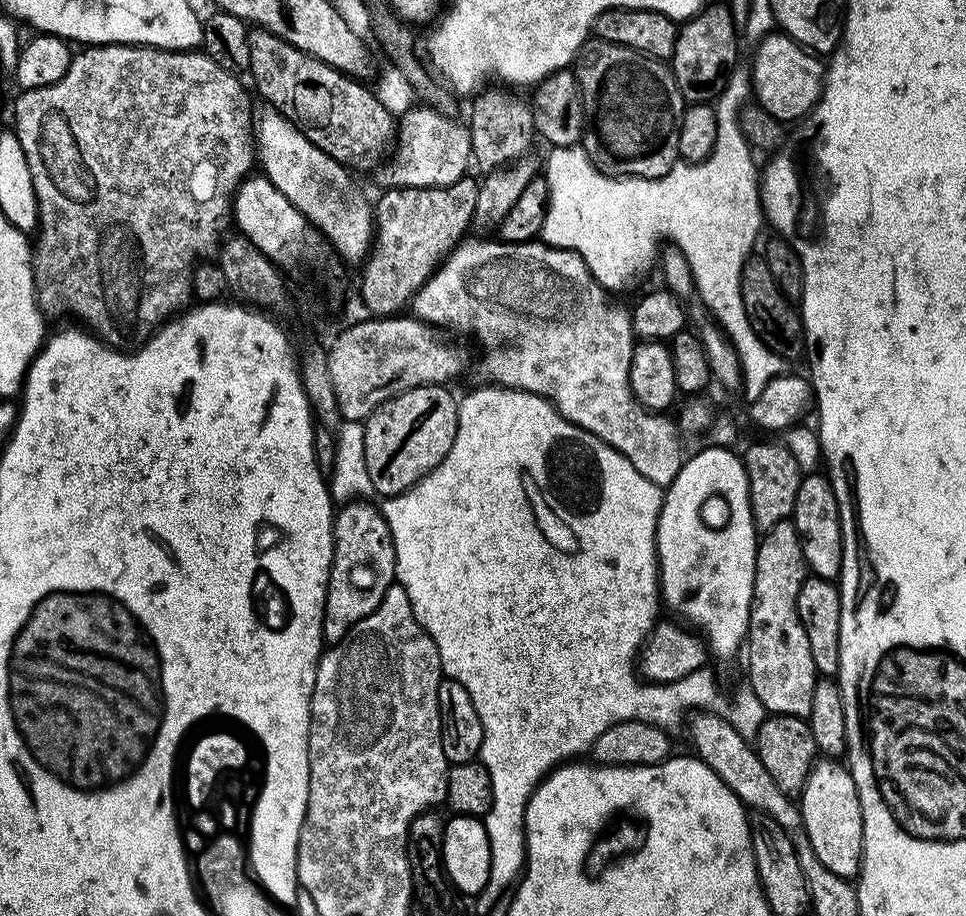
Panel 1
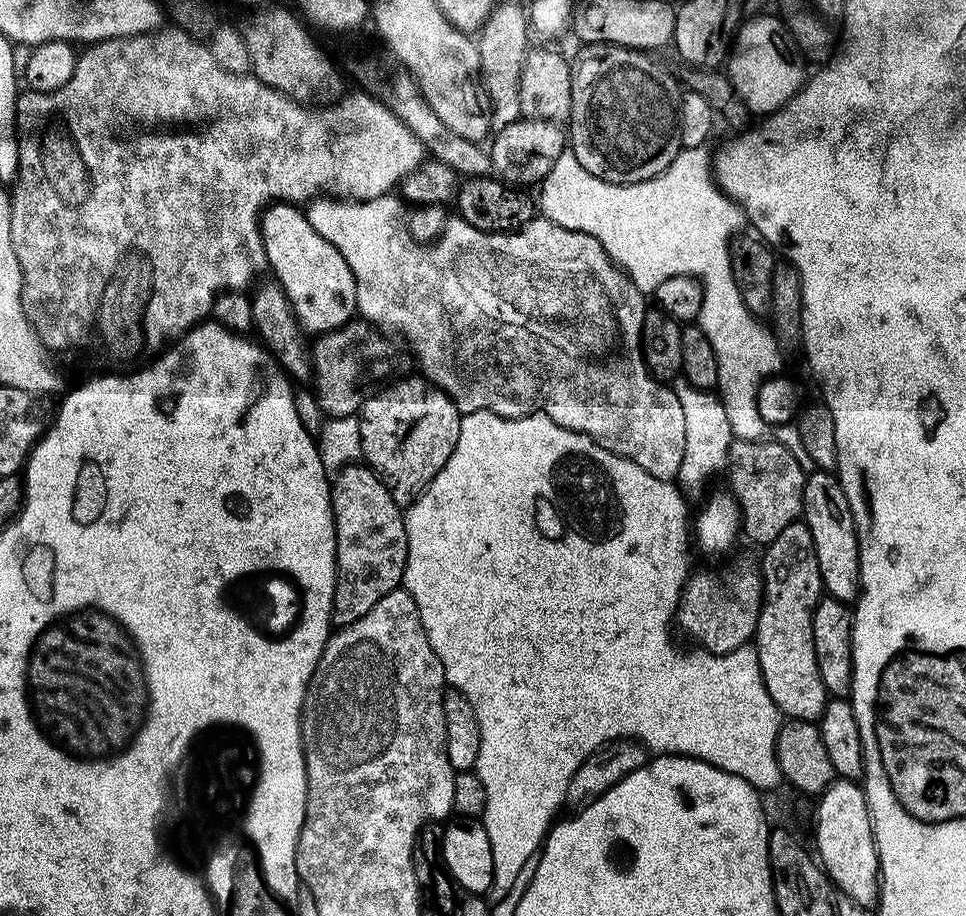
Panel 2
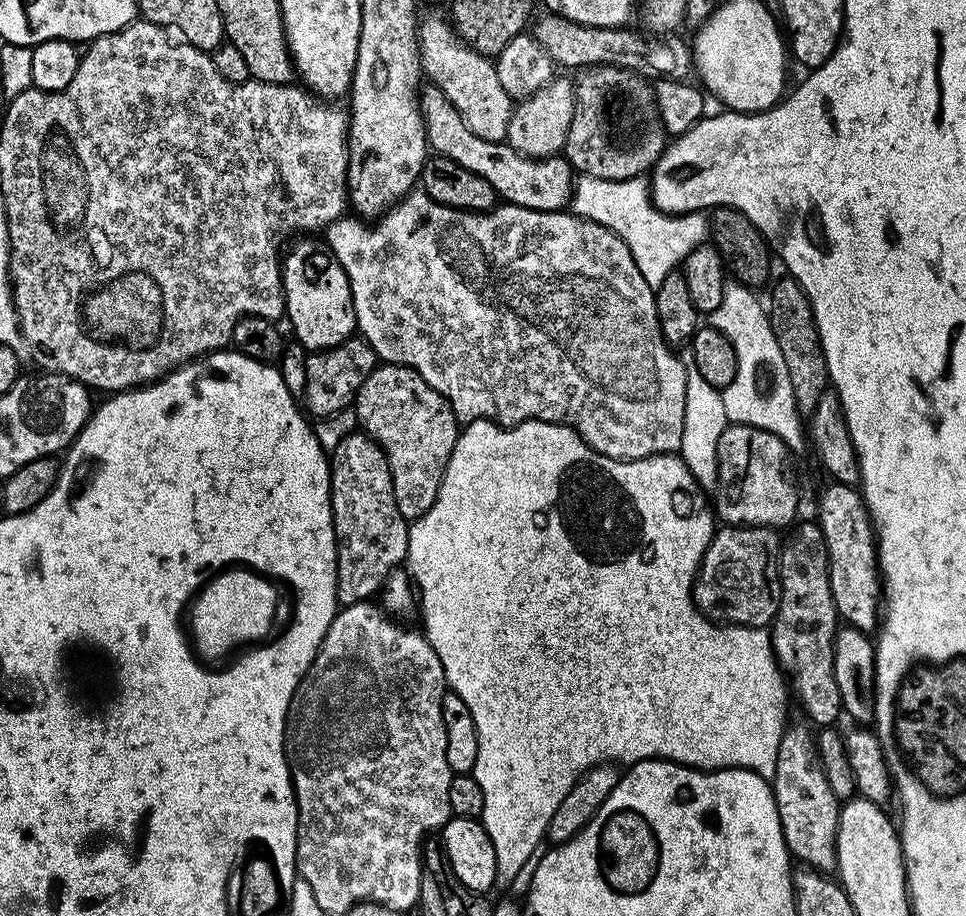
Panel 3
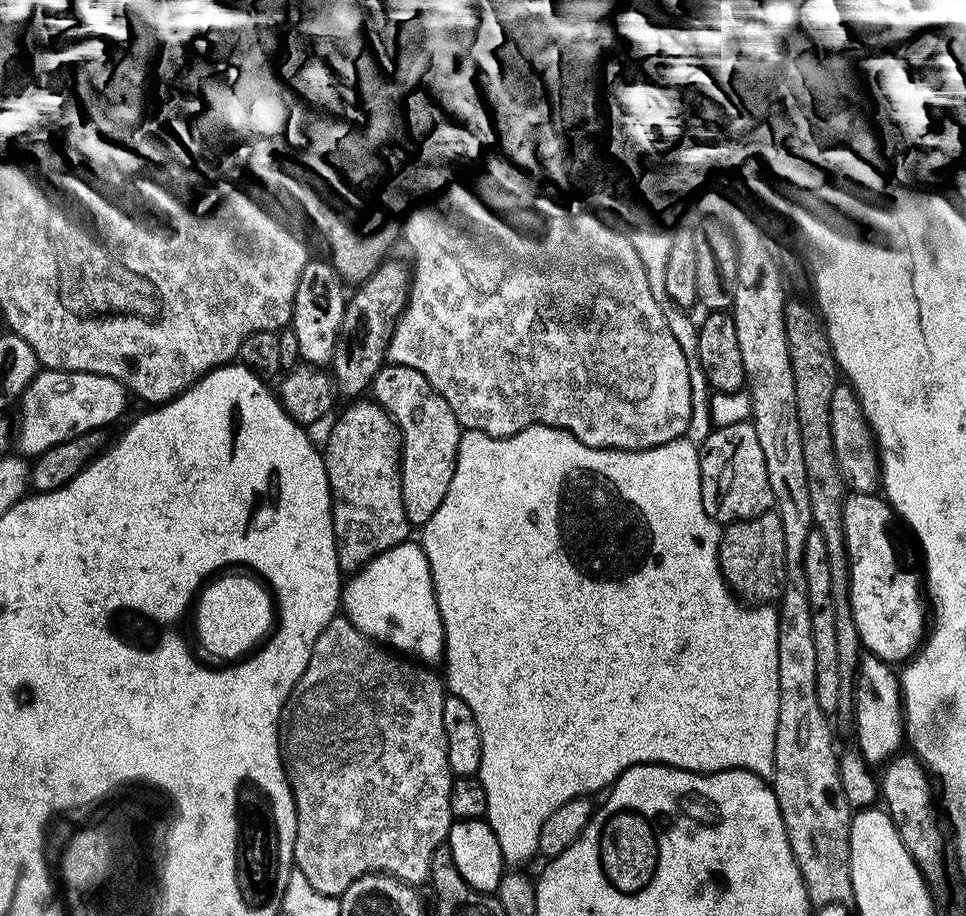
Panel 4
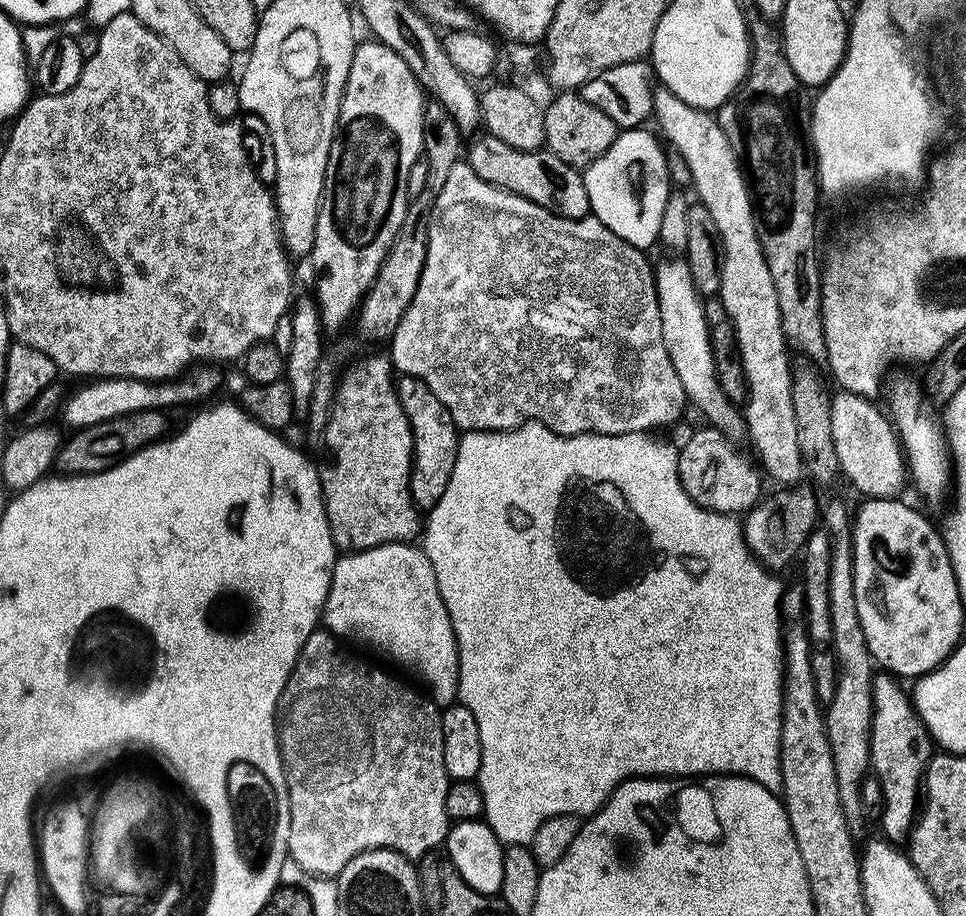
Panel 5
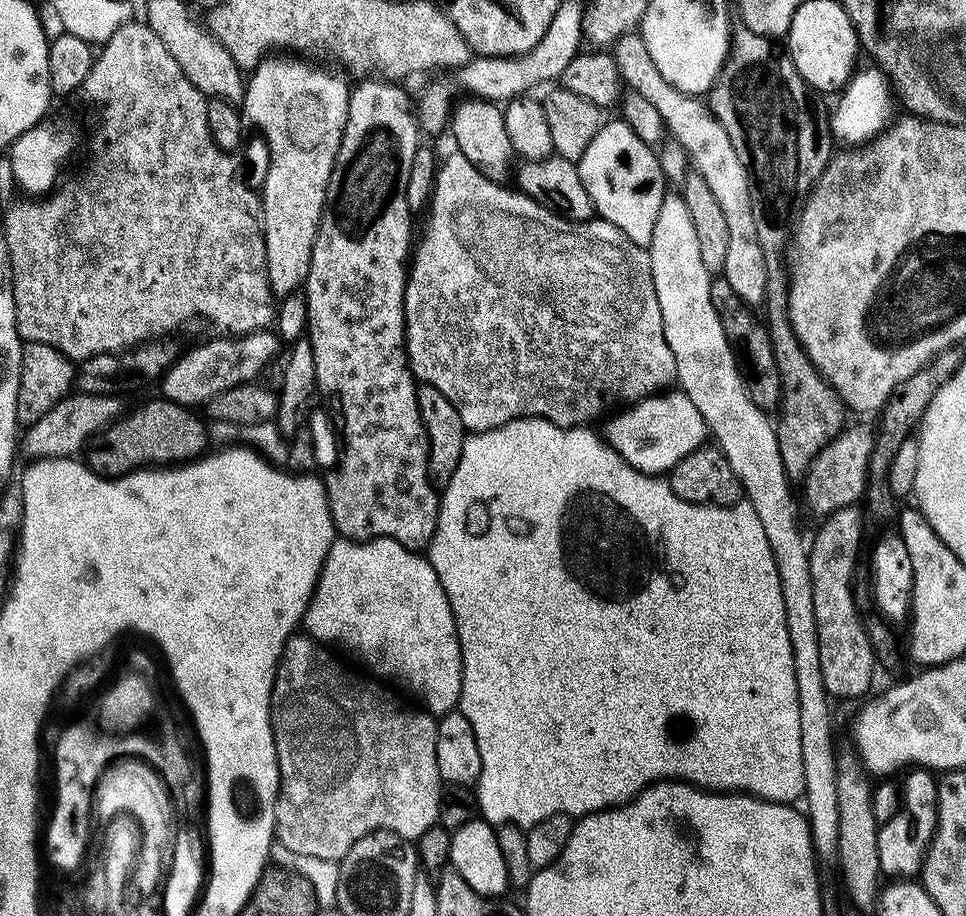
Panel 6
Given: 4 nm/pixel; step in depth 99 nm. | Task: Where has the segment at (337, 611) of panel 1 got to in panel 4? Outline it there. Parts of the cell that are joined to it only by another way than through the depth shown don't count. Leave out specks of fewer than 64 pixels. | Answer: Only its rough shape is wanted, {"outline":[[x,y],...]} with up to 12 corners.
{"outline":[[371,398],[322,455],[348,574],[409,539],[400,431]]}

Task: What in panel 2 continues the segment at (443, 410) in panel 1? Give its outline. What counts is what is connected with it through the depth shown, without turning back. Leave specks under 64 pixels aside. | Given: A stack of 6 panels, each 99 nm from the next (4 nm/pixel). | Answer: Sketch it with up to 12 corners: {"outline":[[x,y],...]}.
{"outline":[[423,375],[360,407],[363,463],[413,504],[462,413]]}

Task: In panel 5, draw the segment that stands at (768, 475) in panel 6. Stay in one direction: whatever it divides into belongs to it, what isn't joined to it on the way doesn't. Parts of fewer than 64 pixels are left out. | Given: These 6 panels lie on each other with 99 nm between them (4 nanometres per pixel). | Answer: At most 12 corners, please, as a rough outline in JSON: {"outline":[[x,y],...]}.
{"outline":[[685,259],[656,264],[662,340],[689,405],[736,442],[747,425],[716,376]]}

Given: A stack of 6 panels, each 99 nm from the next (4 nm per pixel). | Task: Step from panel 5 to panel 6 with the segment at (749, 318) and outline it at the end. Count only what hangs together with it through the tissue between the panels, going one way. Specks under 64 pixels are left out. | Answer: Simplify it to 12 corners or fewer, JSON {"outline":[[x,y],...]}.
{"outline":[[639,35],[612,46],[621,81],[660,115],[726,218],[722,279],[763,305],[770,269],[748,176],[701,97],[670,86]]}

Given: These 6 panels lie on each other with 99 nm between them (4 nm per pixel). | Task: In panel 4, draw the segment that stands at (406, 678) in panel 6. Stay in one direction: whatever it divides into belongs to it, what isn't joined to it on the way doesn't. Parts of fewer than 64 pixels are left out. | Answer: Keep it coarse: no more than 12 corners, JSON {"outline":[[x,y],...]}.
{"outline":[[419,543],[347,577],[342,612],[416,662],[444,659],[444,627]]}

